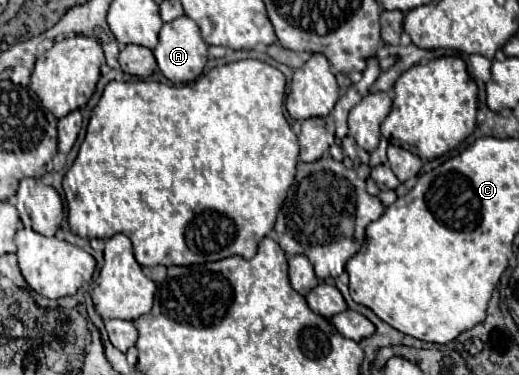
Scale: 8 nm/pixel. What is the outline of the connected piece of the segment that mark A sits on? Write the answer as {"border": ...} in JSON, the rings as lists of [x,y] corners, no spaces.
{"border":[[[180,16],[162,26],[158,46],[154,48],[154,56],[158,60],[158,68],[170,82],[188,84],[194,82],[204,72],[204,66],[208,62],[208,44],[202,40],[196,22],[188,16]]]}

